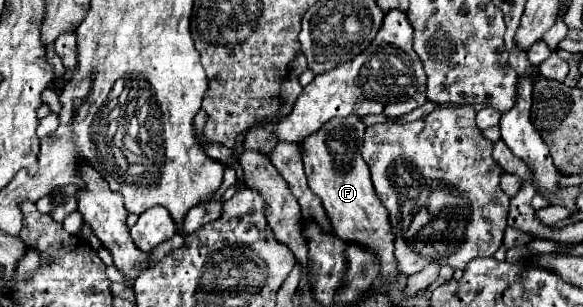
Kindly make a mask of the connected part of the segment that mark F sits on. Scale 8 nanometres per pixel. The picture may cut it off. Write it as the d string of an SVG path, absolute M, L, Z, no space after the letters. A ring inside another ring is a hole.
M351 114L343 118L333 118L325 122L315 134L309 134L299 142L301 158L305 164L305 174L309 188L323 200L323 208L333 226L333 232L345 242L359 242L377 254L383 262L381 276L395 280L399 270L393 258L393 232L389 226L387 210L375 196L369 168L361 158L365 122L361 116Z

